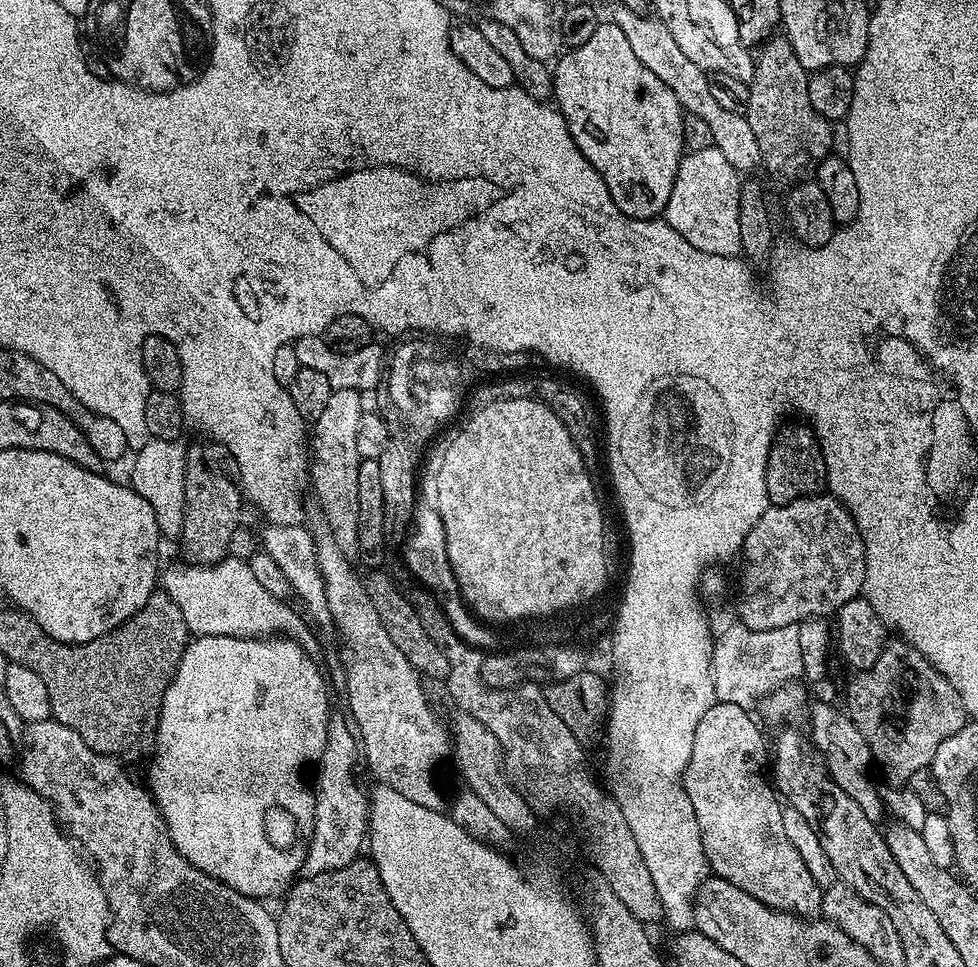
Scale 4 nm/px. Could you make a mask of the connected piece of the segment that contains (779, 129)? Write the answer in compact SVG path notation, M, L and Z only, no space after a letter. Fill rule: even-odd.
M769 39L759 49L760 56L758 52L755 57L756 73L748 90L746 115L754 138L758 138L763 167L776 176L800 178L811 173L833 151L833 125L810 106L809 69L798 62L787 39L776 39Z

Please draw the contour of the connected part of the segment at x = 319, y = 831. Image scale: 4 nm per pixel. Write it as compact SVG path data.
M336 719L329 723L326 746L318 757L320 769L316 772L316 784L314 780L316 821L312 841L308 843L308 853L304 859L304 876L342 870L342 866L350 866L350 862L361 855L360 847L363 849L366 844L369 797L360 789L356 772L352 769L358 756L358 740L353 729L345 724Z

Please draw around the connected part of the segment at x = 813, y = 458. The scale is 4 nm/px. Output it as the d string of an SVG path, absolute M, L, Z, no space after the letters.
M785 423L777 431L766 462L766 494L769 505L789 504L807 496L821 495L828 486L828 471L820 442L807 423Z

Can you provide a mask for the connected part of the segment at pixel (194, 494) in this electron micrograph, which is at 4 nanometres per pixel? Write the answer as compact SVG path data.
M208 438L201 441L201 444L189 443L184 454L183 524L178 542L187 561L216 564L229 553L242 516L244 496L235 479L224 469L224 445Z

